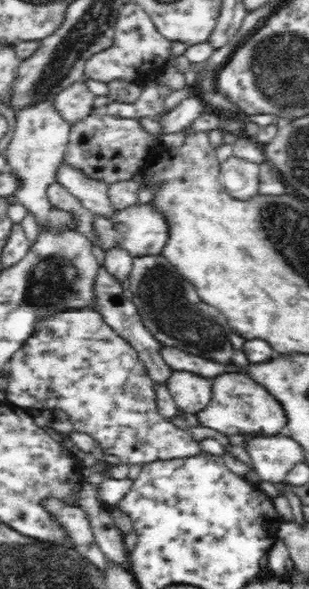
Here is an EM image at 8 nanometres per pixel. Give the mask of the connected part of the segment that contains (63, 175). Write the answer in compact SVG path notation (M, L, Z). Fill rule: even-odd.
M64 163L57 173L57 182L78 197L86 209L106 221L111 221L115 229L122 227L118 220L114 220L119 209L114 206L108 194L110 184L108 180L92 178Z

